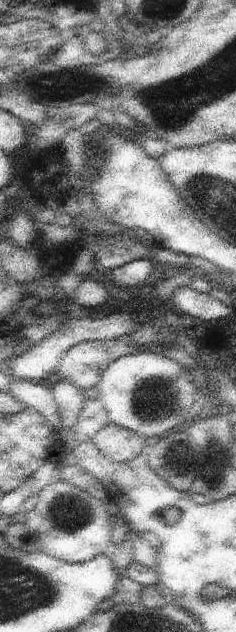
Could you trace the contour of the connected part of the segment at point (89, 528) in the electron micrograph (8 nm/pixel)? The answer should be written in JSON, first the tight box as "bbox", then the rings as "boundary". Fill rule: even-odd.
{"bbox":[25,480,114,563],"boundary":[[[58,480],[55,484],[45,485],[37,497],[37,505],[27,513],[25,522],[37,534],[40,541],[39,551],[71,563],[85,563],[104,553],[113,543],[114,519],[99,498],[85,490]]]}

